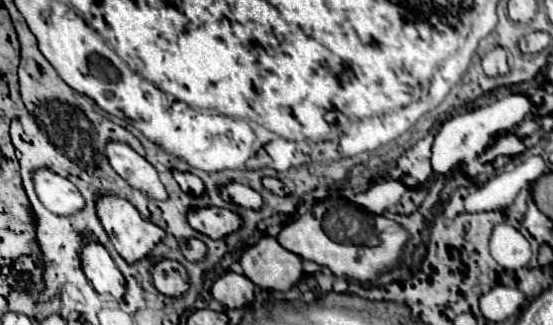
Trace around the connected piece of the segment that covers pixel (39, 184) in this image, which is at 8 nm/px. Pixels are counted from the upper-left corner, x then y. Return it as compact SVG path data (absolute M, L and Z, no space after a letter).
M50 168L34 170L32 180L40 202L50 212L60 216L70 216L84 208L84 198L78 192L78 188L68 178L54 174Z

